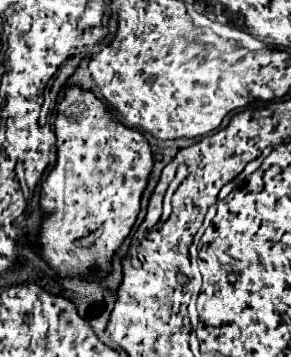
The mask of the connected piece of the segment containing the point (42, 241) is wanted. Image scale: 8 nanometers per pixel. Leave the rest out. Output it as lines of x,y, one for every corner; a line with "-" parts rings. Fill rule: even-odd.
69,85
65,97
57,107
55,117
57,137
57,163
47,179
41,183
39,209
43,211
43,223
37,235
37,253
59,275
87,275
93,271
111,271
111,259
119,251
123,239
129,235
141,211
141,195
149,183
153,169
153,155
145,135
137,129
125,127
93,91
81,85

